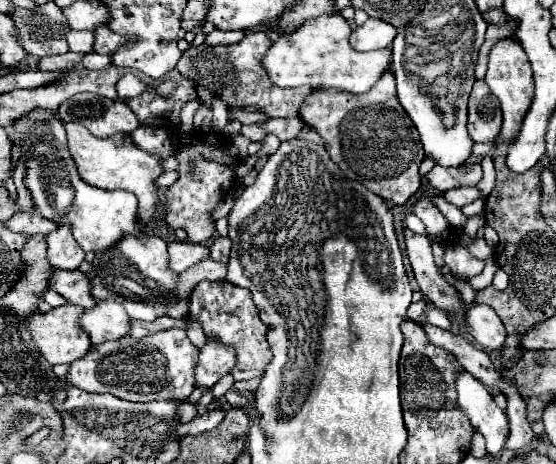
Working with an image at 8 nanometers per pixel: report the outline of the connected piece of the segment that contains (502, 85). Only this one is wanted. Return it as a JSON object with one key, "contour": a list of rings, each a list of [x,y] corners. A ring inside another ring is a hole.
{"contour":[[[501,38],[493,44],[493,48],[489,50],[489,64],[487,64],[485,82],[489,84],[491,92],[499,98],[501,110],[503,110],[503,126],[501,126],[499,140],[511,142],[521,128],[521,122],[523,122],[523,118],[525,118],[525,114],[533,102],[533,90],[535,90],[531,62],[529,62],[523,46],[517,40]]]}

